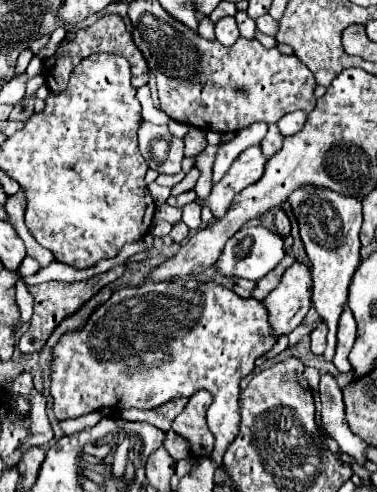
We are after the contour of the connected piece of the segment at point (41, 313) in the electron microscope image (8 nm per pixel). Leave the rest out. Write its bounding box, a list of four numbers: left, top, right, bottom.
[19,264,125,352]

